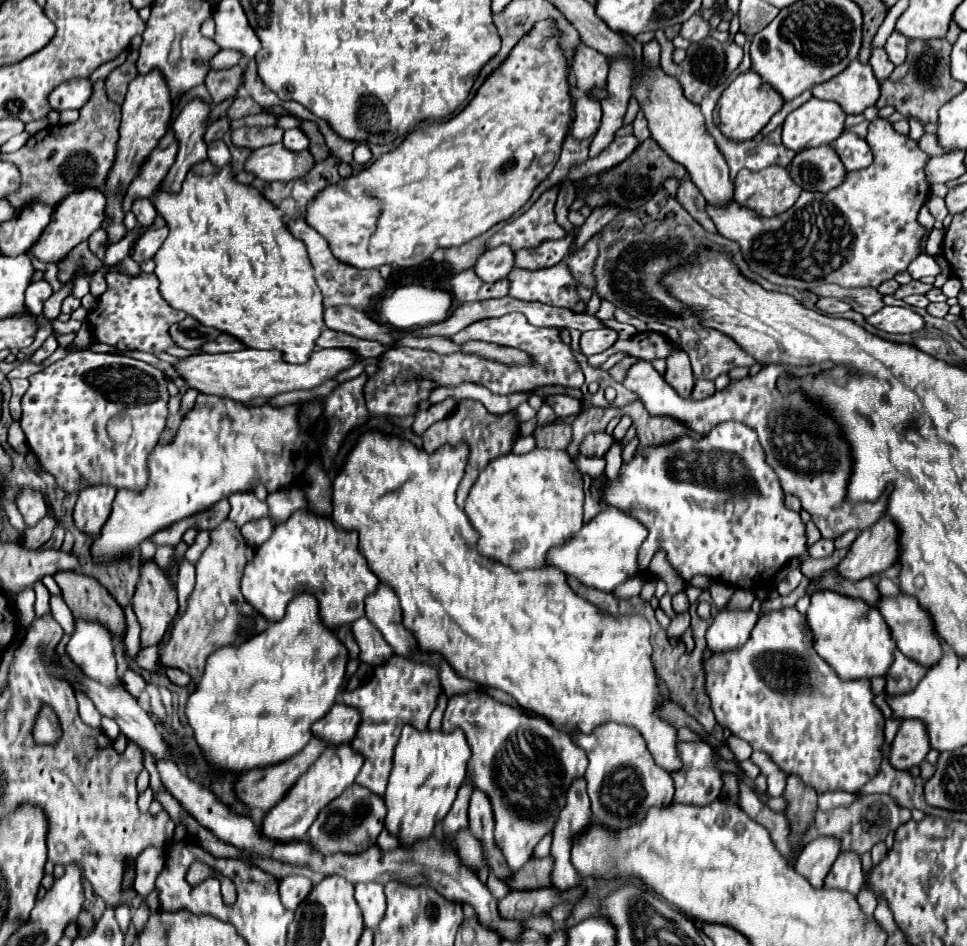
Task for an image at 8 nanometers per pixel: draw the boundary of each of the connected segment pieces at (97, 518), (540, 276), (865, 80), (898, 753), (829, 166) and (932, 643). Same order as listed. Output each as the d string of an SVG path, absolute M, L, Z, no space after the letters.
M94 484L84 488L74 506L76 528L86 536L96 538L100 534L100 528L110 516L114 496L116 496L116 488L106 484Z
M564 262L540 270L512 268L508 280L512 298L536 300L550 306L572 308L574 312L586 312L586 304L578 300L576 284Z
M854 60L844 72L824 84L816 84L812 94L820 100L836 102L846 114L862 114L868 106L874 106L880 88L868 64Z
M904 720L890 752L890 764L898 770L910 770L918 766L930 752L928 730L922 720Z
M818 146L798 152L788 166L788 172L802 190L828 192L842 184L846 168L832 146Z
M898 594L896 598L886 598L882 596L880 602L876 604L884 616L884 620L888 622L890 630L892 630L892 636L898 644L898 648L912 660L916 660L918 664L926 666L926 668L932 668L934 664L940 662L944 650L942 650L942 638L938 636L936 628L934 628L934 620L932 616L926 612L924 606L920 606L920 602L914 598L914 596L904 596L904 594Z

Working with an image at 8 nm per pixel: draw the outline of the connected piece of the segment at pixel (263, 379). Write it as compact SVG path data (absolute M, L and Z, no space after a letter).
M244 348L230 354L196 354L176 364L176 368L188 386L200 390L202 394L224 396L236 402L250 402L254 398L272 398L282 392L316 388L322 382L332 380L342 370L352 368L358 360L360 356L348 348L328 348L312 352L304 364L290 364L278 350Z

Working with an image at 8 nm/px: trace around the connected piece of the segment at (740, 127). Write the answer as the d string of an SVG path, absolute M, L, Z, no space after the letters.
M748 70L740 74L734 82L730 82L730 86L722 92L714 110L714 120L720 132L728 140L740 144L740 142L752 140L770 122L770 118L782 108L782 104L784 100L772 88L768 88L768 84L764 84L758 76L754 76L752 70Z

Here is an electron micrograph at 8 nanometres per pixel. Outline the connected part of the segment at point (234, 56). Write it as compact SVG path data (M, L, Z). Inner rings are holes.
M220 50L213 58L210 60L210 69L213 67L232 67L236 64L240 64L240 52L237 50Z

